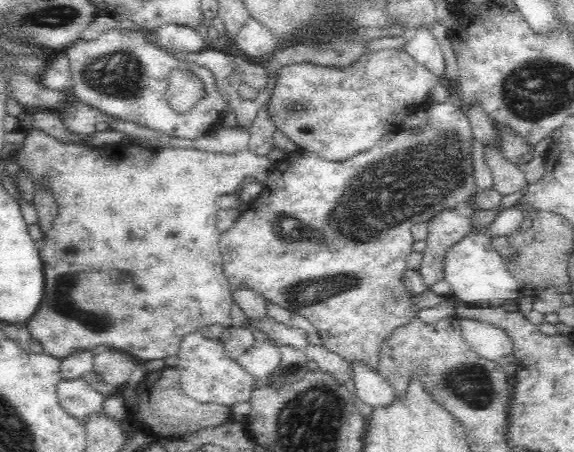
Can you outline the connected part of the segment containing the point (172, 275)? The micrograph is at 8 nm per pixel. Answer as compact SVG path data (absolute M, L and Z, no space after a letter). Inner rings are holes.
M28 131L24 147L16 153L20 167L32 171L38 179L42 173L54 173L52 177L52 189L56 193L58 201L58 215L52 221L50 231L44 233L42 241L38 243L38 251L42 257L44 273L46 273L46 297L44 297L44 307L32 323L28 323L32 335L36 341L44 345L44 353L64 361L68 357L74 357L80 351L92 351L98 345L106 345L114 351L122 351L132 355L136 361L158 361L166 357L178 355L178 345L180 339L188 333L196 333L196 327L202 325L224 325L228 327L230 323L230 311L234 307L232 293L230 293L230 281L224 275L224 259L220 253L220 229L218 229L218 211L216 201L224 195L238 195L242 191L242 181L250 175L256 177L256 181L264 183L268 179L268 173L274 169L274 163L266 157L258 157L250 149L238 149L232 153L218 153L218 151L198 151L198 149L174 149L174 147L164 147L164 149L154 149L154 147L138 147L128 143L120 145L96 145L96 147L64 147L58 143L58 139L40 133L40 131Z

